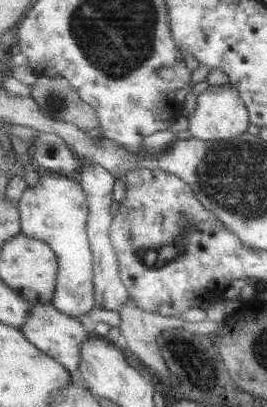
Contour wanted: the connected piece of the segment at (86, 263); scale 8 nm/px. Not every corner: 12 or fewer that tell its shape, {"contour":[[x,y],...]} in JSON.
{"contour":[[46,171],[22,197],[22,233],[60,258],[54,305],[97,311],[91,200]]}

